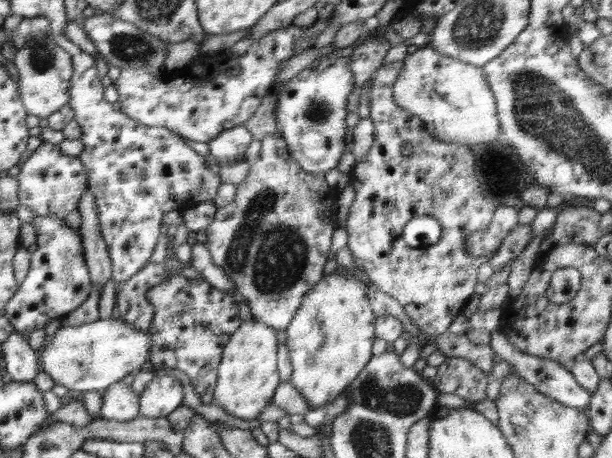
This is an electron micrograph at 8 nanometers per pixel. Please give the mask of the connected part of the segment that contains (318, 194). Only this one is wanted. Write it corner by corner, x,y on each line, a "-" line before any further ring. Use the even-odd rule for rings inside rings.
267,135
261,140
260,159
249,167
248,175
237,185
234,199
215,213
206,229
206,250
211,260
234,282
255,320
276,330
287,330
306,293
323,279
330,253
332,213
328,213
328,182
322,173
308,173
294,161
282,136

